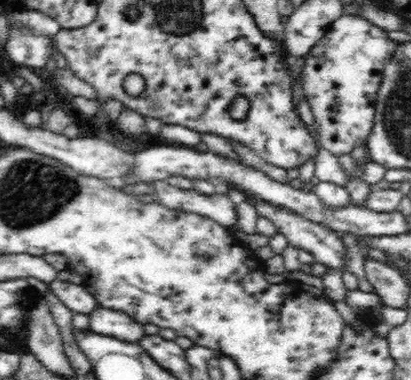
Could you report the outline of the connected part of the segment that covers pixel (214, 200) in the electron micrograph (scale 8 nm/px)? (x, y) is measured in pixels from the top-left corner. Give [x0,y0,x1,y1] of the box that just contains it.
[148,179,238,229]

